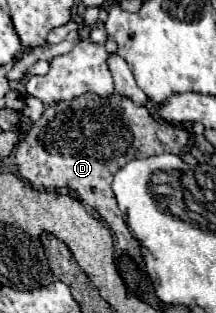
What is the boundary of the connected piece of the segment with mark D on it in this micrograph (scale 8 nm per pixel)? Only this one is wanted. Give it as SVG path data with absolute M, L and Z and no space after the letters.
M84 94L70 102L58 102L58 104L50 106L48 112L44 112L42 118L28 132L22 132L20 144L16 146L16 164L18 164L20 176L26 178L35 189L42 189L42 187L56 189L62 188L62 186L72 188L78 194L82 204L96 210L100 214L100 218L108 222L118 248L122 248L136 262L144 262L140 244L130 234L130 230L116 206L116 198L110 188L112 176L116 174L116 170L120 170L120 166L126 166L132 158L148 158L152 154L160 154L160 152L180 154L186 148L188 140L190 140L190 134L184 128L178 128L178 126L172 126L166 122L156 122L144 106L134 104L126 96L108 96L102 102L102 98L98 98L96 94Z

